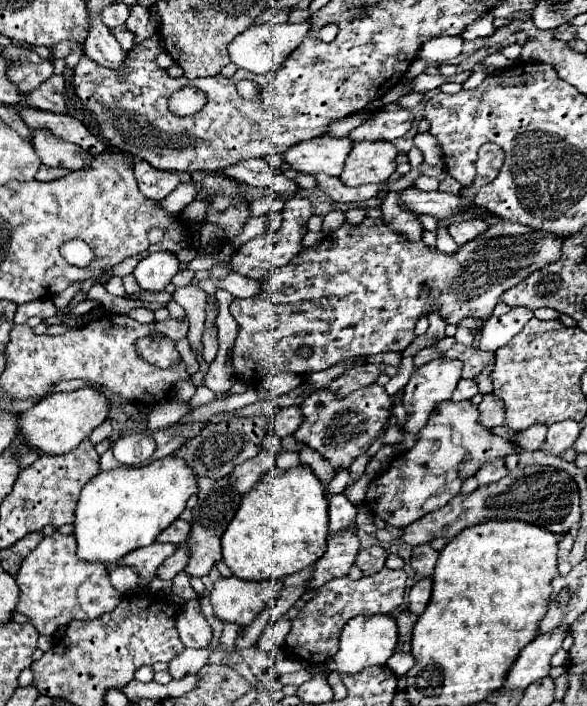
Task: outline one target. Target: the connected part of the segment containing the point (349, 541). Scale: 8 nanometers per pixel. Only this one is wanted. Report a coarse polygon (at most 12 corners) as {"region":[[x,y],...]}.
{"region":[[329,535],[307,589],[345,577],[359,551],[357,535]]}

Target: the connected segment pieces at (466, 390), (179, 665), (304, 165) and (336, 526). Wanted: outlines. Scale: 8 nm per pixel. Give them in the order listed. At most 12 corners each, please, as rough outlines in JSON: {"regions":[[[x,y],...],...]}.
{"regions":[[[461,379],[453,391],[453,401],[471,399],[477,381]],[[185,649],[169,663],[173,679],[197,673],[211,649]],[[321,135],[283,161],[301,173],[339,175],[353,141]],[[329,497],[329,533],[357,531],[357,507]]]}

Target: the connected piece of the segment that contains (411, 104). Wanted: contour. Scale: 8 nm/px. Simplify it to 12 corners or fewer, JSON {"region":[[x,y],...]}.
{"region":[[411,92],[400,98],[397,105],[412,109],[423,99],[424,93]]}

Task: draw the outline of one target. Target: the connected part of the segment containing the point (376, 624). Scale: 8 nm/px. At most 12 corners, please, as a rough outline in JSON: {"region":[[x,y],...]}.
{"region":[[357,615],[325,663],[335,673],[381,667],[395,653],[391,615]]}

